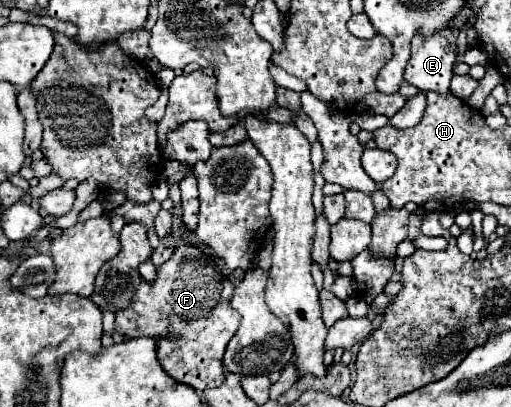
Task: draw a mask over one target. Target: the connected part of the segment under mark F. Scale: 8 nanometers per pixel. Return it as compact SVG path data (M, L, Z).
M179 241L173 257L169 261L165 261L157 271L159 271L157 281L153 285L143 281L133 297L133 303L125 311L117 313L117 319L115 319L117 333L121 333L127 339L157 337L157 359L163 367L163 371L167 375L171 375L175 381L185 383L197 391L219 385L223 381L223 373L225 373L223 353L225 353L229 339L237 331L239 319L241 319L237 315L237 311L233 311L229 305L231 295L233 295L229 277L223 275L223 271L215 265L211 255L203 253L189 241Z

